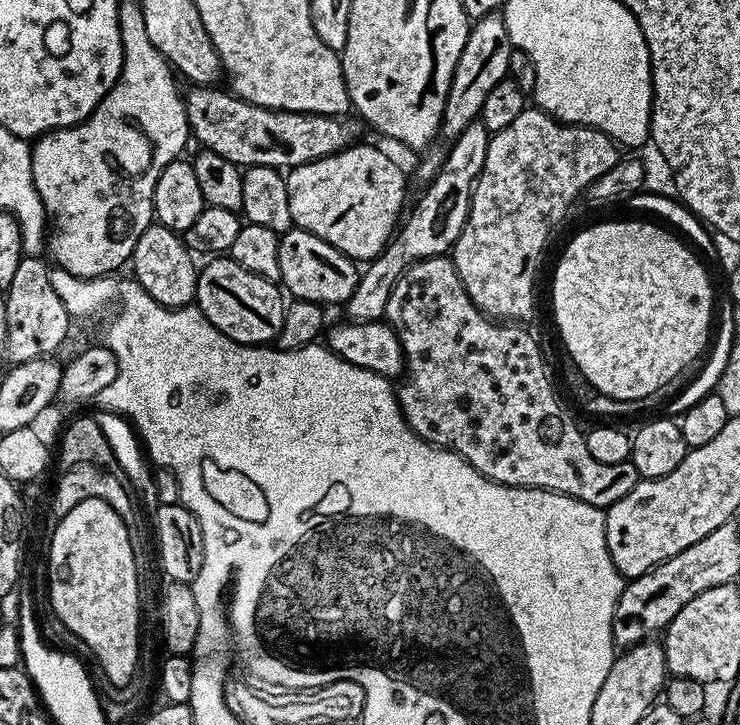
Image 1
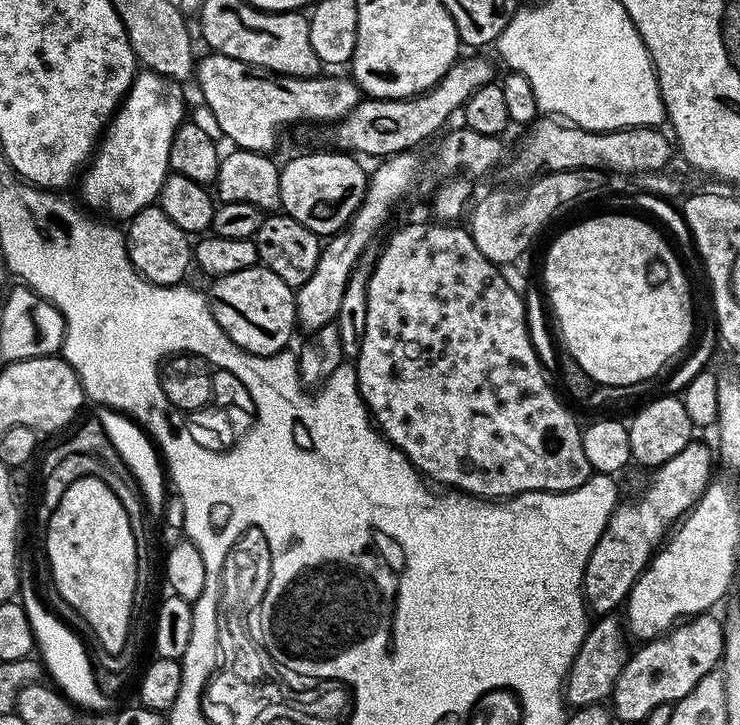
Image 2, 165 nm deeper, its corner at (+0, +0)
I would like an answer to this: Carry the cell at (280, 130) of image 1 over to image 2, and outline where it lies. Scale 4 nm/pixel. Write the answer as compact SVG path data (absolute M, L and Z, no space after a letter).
M464 54L457 58L447 74L433 88L421 92L419 96L408 96L404 100L361 99L352 113L331 125L332 140L336 143L333 145L361 157L387 158L399 152L413 151L417 147L415 144L430 139L432 135L435 137L445 127L443 124L447 122L448 116L455 112L457 115L463 109L474 90L493 83L491 62L480 56L484 54L472 55L476 56Z

